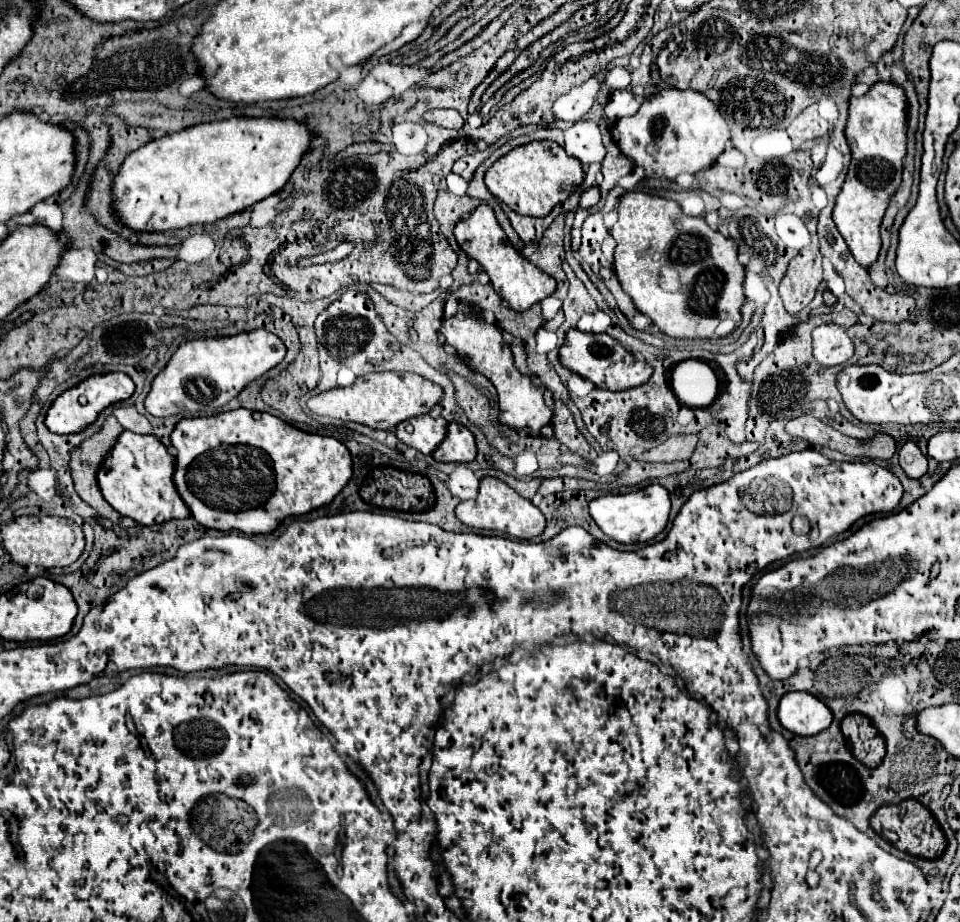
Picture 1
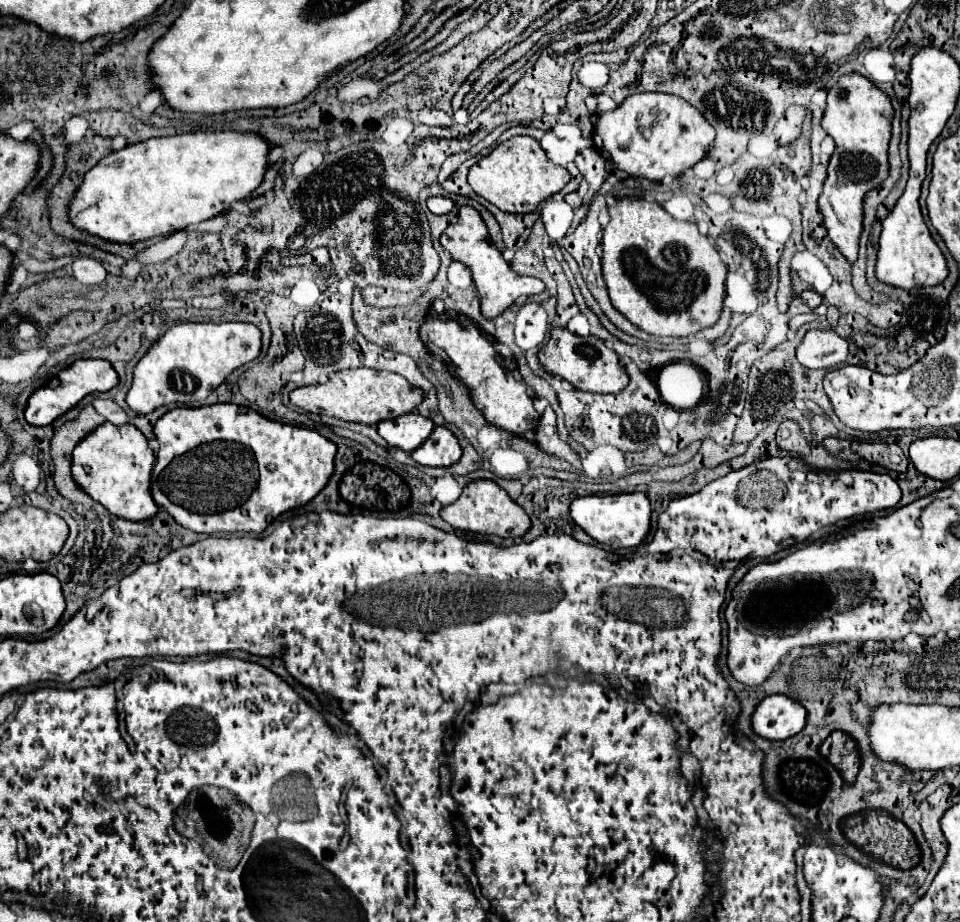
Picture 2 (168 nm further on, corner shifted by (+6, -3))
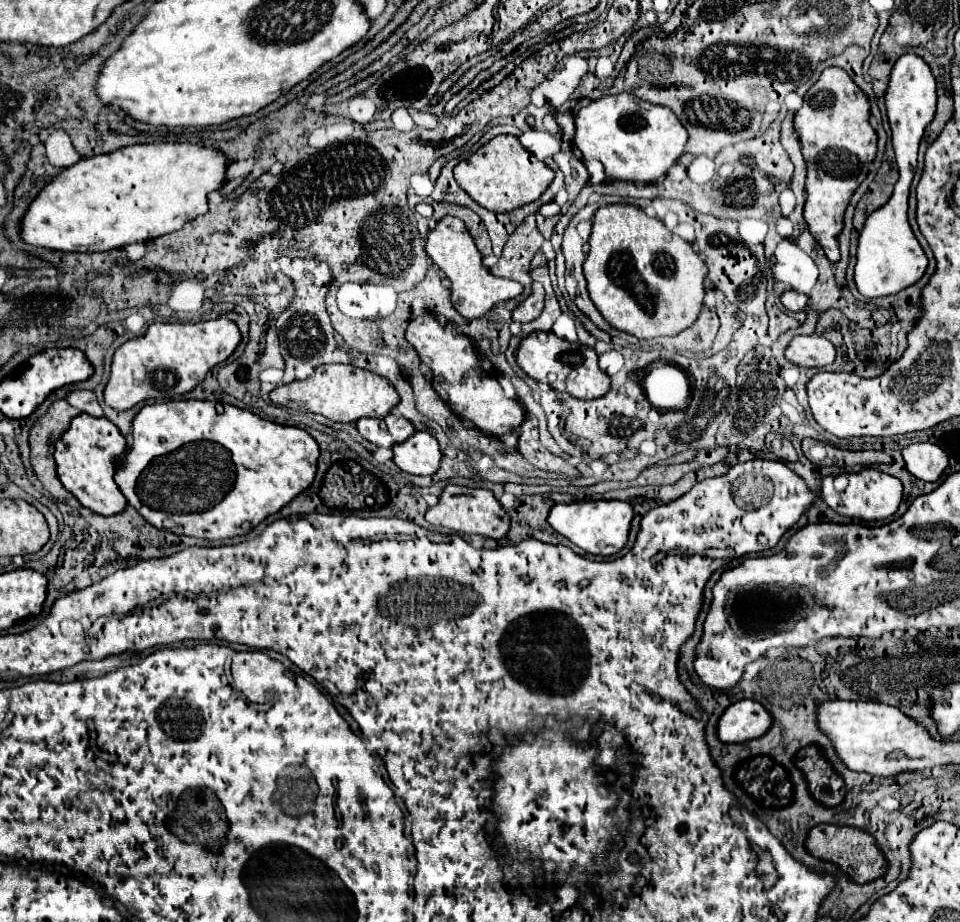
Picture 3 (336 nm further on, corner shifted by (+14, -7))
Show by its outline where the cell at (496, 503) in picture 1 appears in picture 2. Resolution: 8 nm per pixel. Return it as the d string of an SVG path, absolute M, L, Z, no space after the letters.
M474 480L474 482L470 482L456 502L442 508L440 516L450 526L454 526L458 530L468 530L468 532L476 532L476 534L494 534L494 536L500 536L500 538L520 538L532 526L528 514L524 512L524 508L518 506L506 494L506 490L498 488L498 484L492 482L492 480Z

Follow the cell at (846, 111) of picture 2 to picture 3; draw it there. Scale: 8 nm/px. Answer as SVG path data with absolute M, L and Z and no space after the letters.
M826 68L818 82L806 92L802 106L794 112L794 130L800 136L802 154L806 160L806 206L804 206L804 218L810 226L812 236L818 240L818 244L824 248L826 258L834 264L840 260L838 252L838 234L842 230L844 222L844 210L854 194L854 190L860 186L860 182L868 174L868 166L876 156L876 132L868 122L870 116L870 104L866 94L852 82L852 78L842 68Z

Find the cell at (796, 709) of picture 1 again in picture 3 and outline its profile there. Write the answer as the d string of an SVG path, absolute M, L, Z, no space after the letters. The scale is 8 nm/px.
M738 700L720 714L716 734L720 742L734 744L766 734L768 726L772 726L772 718L758 702Z

